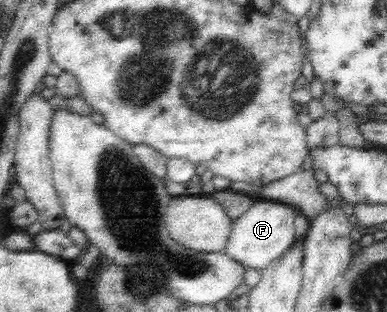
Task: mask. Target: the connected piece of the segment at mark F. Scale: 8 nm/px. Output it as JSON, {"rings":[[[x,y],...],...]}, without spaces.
{"rings":[[[255,199],[254,204],[239,218],[233,220],[224,253],[245,268],[267,268],[276,258],[285,254],[297,240],[295,236],[295,208],[271,199]]]}

